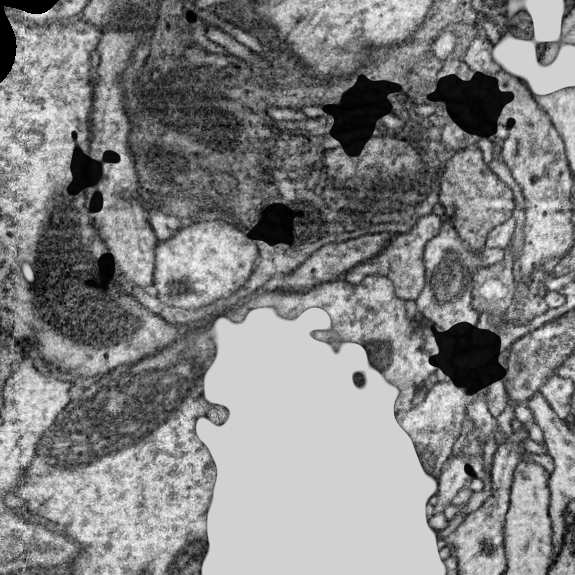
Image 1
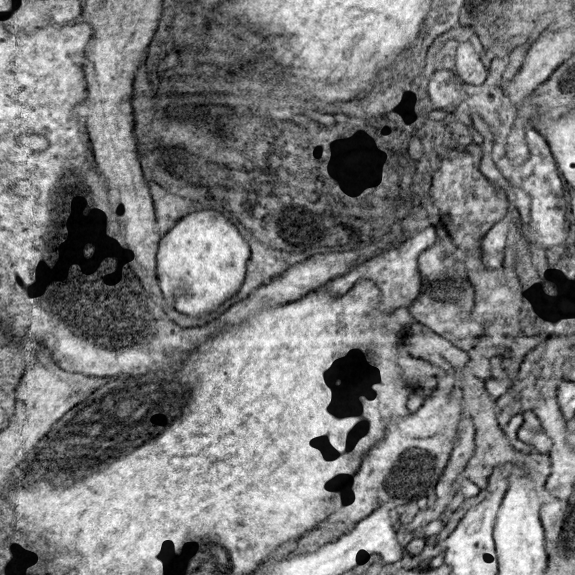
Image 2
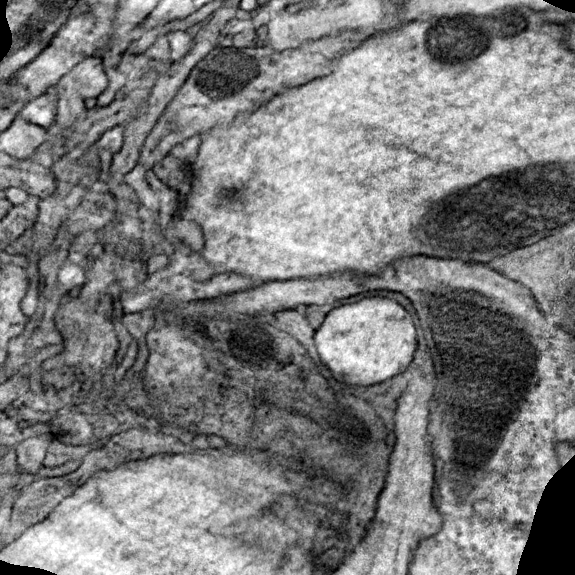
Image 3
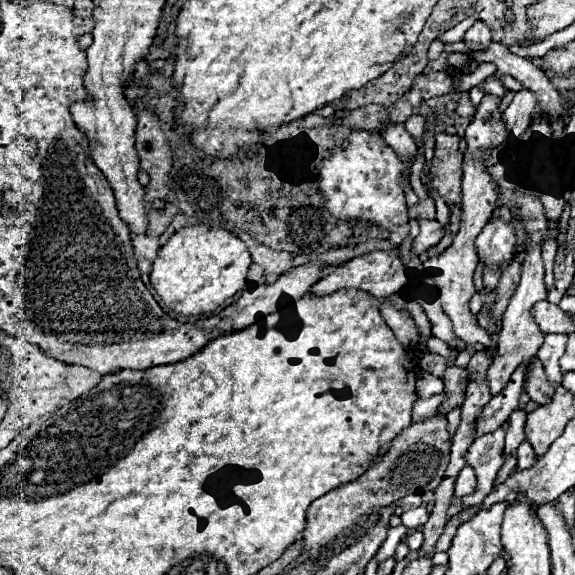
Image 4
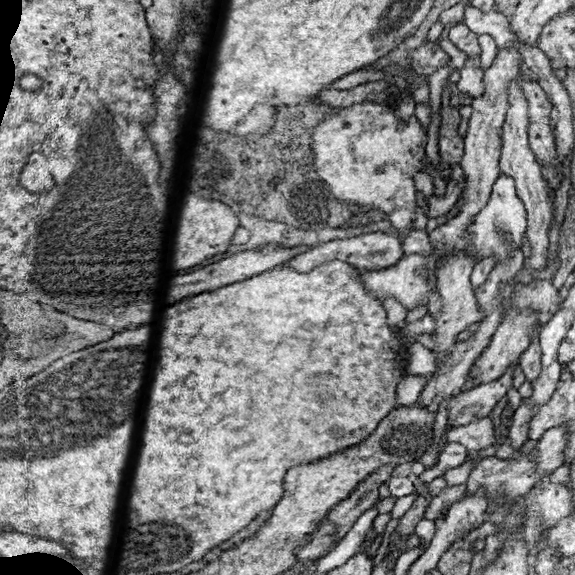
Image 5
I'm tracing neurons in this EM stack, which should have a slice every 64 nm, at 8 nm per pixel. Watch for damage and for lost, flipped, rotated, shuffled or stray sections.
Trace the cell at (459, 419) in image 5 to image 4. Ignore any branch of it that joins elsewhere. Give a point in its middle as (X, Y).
(501, 407)

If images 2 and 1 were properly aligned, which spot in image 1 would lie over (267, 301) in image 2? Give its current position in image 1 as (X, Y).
(278, 294)

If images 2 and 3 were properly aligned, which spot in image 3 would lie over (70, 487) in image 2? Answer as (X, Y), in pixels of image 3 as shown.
(546, 164)

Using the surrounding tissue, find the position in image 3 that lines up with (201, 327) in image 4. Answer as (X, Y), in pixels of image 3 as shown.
(383, 282)

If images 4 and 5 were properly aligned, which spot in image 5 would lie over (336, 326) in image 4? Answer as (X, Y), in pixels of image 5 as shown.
(325, 297)

